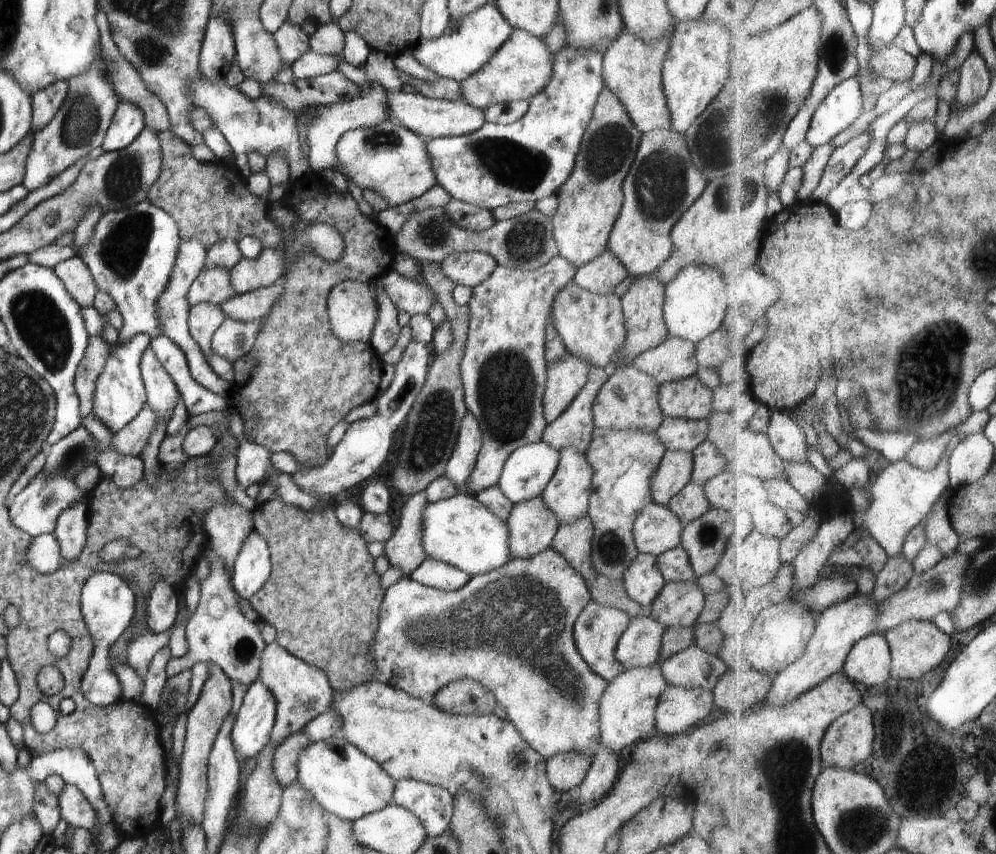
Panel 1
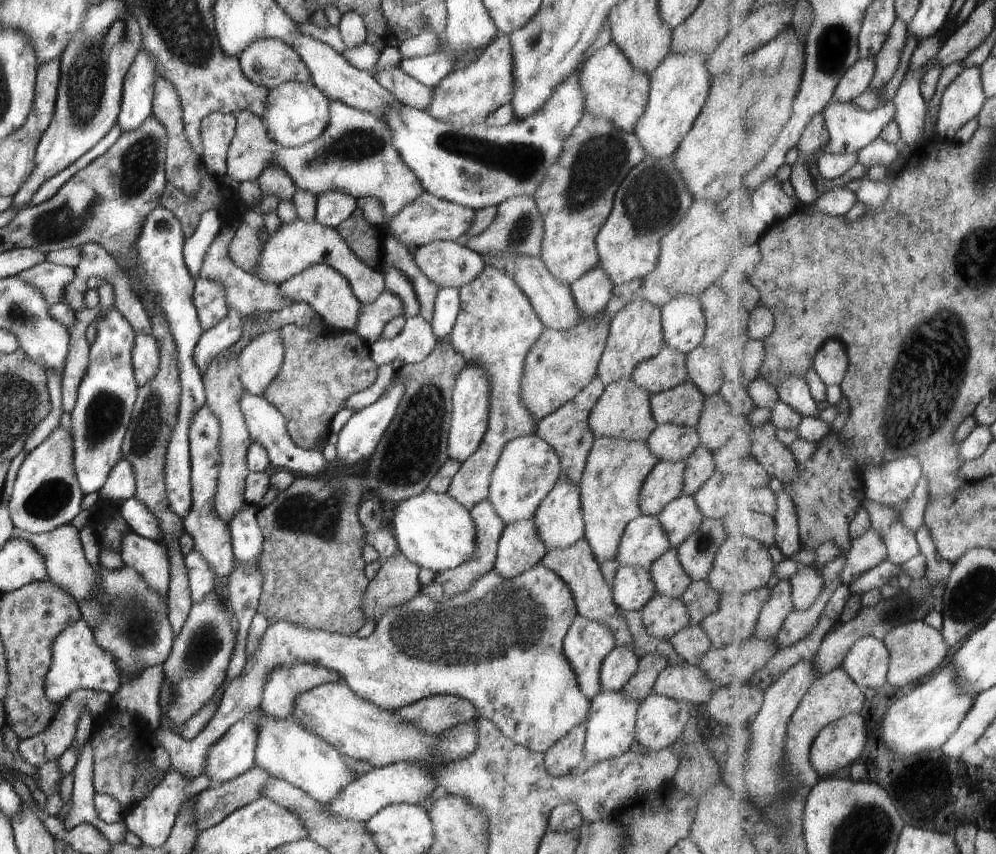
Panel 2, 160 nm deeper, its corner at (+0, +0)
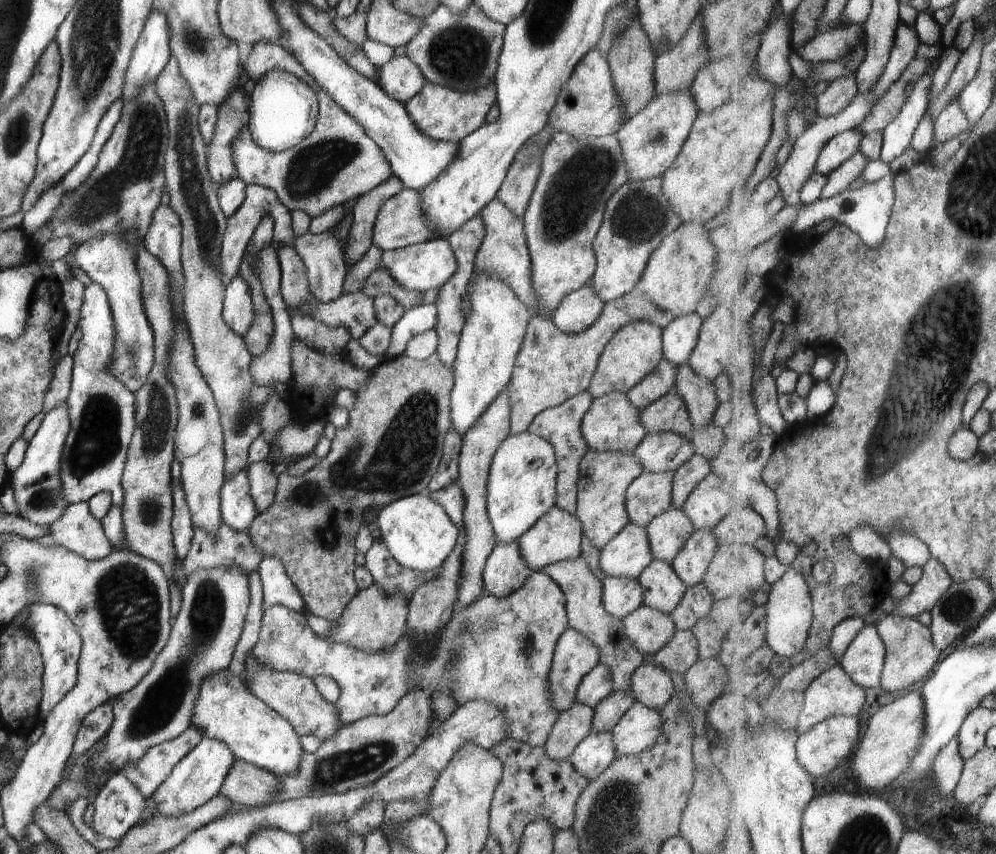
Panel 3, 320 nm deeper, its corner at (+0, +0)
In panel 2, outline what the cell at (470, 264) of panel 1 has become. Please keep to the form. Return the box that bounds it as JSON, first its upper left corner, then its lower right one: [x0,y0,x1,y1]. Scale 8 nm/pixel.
[413,241,486,289]

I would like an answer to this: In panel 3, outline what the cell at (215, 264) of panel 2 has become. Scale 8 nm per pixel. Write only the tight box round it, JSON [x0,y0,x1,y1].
[300,292,376,342]

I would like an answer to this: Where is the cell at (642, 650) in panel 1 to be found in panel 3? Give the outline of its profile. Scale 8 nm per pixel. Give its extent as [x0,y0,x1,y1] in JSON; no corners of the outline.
[575,665,611,708]

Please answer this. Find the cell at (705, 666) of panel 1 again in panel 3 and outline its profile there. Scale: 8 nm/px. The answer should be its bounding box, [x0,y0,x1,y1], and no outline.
[629,660,674,711]

